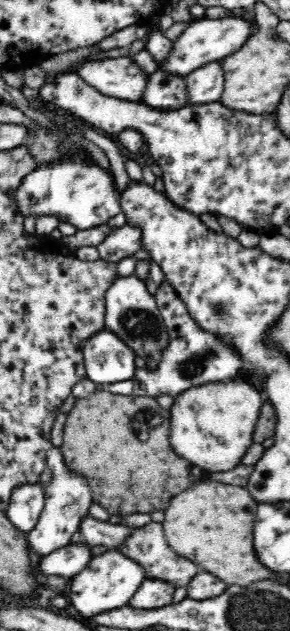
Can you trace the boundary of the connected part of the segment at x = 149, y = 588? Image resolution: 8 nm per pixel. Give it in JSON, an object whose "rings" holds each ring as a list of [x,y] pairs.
{"rings":[[[149,579],[140,586],[128,606],[134,609],[161,609],[172,605],[176,586],[161,579]]]}

